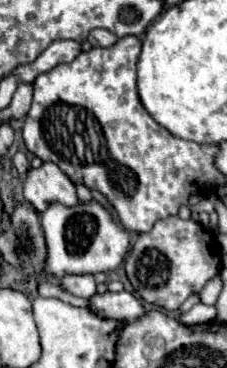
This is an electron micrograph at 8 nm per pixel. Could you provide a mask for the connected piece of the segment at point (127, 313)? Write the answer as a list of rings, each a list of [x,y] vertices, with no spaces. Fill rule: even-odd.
[[[105,292],[103,296],[95,294],[91,298],[91,306],[89,306],[95,314],[103,316],[103,318],[111,318],[111,320],[117,320],[119,324],[127,326],[135,320],[139,320],[139,316],[145,316],[147,310],[145,306],[137,300],[135,294],[131,292]]]

